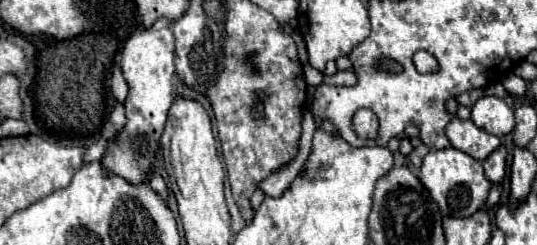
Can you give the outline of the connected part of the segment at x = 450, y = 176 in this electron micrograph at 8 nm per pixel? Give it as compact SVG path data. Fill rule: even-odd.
M444 148L444 150L432 150L424 156L422 168L420 168L420 180L430 192L432 200L438 204L440 212L444 216L452 218L468 218L474 212L478 212L492 188L492 182L486 178L482 164L472 158L470 154L456 150L456 148Z

